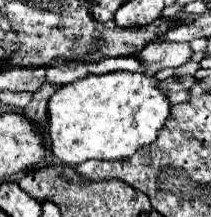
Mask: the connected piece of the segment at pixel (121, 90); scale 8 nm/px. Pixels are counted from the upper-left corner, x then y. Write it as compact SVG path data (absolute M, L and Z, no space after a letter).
M112 71L104 75L88 73L82 79L76 79L68 85L62 85L52 99L48 101L48 135L50 135L50 149L64 165L78 165L88 159L126 159L134 155L138 147L152 143L162 129L168 113L170 103L168 99L156 89L158 79L148 77L142 73L130 71Z

